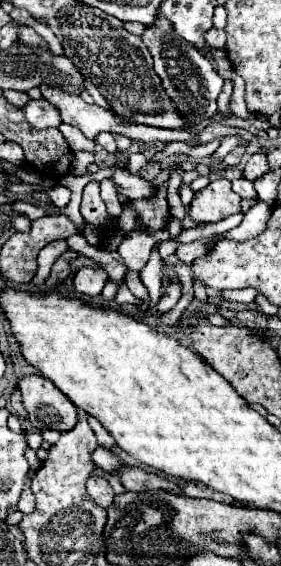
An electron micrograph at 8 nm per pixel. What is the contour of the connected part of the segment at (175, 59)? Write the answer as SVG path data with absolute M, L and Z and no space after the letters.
M158 16L156 24L146 28L142 34L142 40L146 42L152 58L154 58L154 70L162 80L166 96L172 100L174 110L190 124L206 124L216 114L216 98L222 90L222 76L214 72L208 58L204 58L192 44L176 36L172 24L164 16Z

